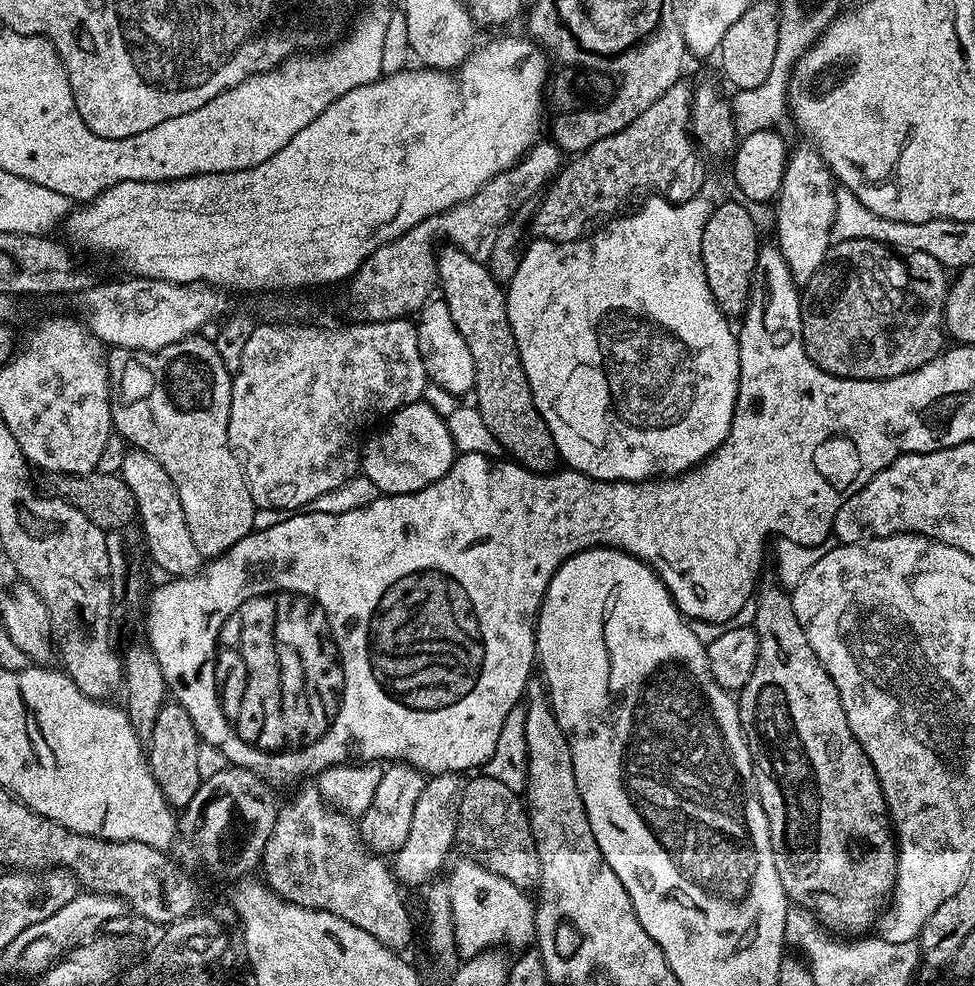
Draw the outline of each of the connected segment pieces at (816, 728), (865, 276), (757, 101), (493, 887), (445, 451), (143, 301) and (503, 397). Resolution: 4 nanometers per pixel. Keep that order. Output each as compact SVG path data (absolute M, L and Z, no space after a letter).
M765 579L757 587L754 599L757 610L752 617L751 627L755 629L758 640L757 662L750 674L749 681L738 692L740 718L744 725L745 738L752 752L753 778L756 781L756 793L762 802L762 810L766 810L766 822L772 839L772 849L776 855L778 878L782 878L784 893L793 905L808 908L824 926L840 934L864 934L868 927L877 923L886 901L892 895L896 884L896 838L892 830L892 822L888 819L888 807L882 794L882 786L878 782L878 774L870 762L870 758L862 750L862 746L854 738L850 722L846 722L846 710L842 710L842 702L838 698L838 690L826 674L818 654L814 654L814 646L806 638L802 630L802 622L798 622L798 614L794 614L794 606L789 589L775 579Z
M837 240L814 278L802 288L800 317L806 354L823 372L847 380L889 380L918 370L945 351L944 303L949 287L944 265L922 250L896 248L880 240Z
M834 12L809 14L806 17L806 24L804 24L804 32L792 34L792 38L790 38L790 32L786 34L786 44L780 46L780 52L776 52L768 78L756 88L739 90L733 95L730 103L737 135L745 136L762 128L772 128L778 126L776 124L780 123L783 118L785 120L788 114L788 82L792 76L793 66L797 64L802 54L810 48L813 42L824 33L825 29L833 23L835 17Z
M464 858L464 861L452 873L447 873L446 879L450 886L450 910L454 912L456 951L461 957L476 956L479 952L487 952L497 946L524 950L535 941L536 906L533 897L528 897L531 895L525 889L514 886L514 882L506 882L506 878L494 874L471 858Z
M419 400L400 408L385 424L378 436L365 443L360 467L367 474L369 485L381 495L405 496L417 492L449 472L456 451L448 423L425 401Z
M136 276L135 278L124 278L128 280L112 280L109 284L100 284L100 282L93 283L92 287L84 289L79 293L78 300L82 307L88 311L88 320L86 319L86 327L92 335L99 338L100 343L112 348L129 348L131 352L157 352L166 346L170 346L179 340L185 340L188 336L197 335L201 331L203 324L208 324L220 311L224 308L224 300L219 291L215 287L198 284L175 284L174 282L166 282L165 280L147 280L145 276Z
M451 242L437 251L436 279L439 295L450 310L450 318L454 318L458 334L462 334L470 346L470 358L474 358L474 407L482 414L486 430L498 438L501 449L515 463L532 472L551 473L558 464L556 443L550 426L546 426L542 414L534 406L530 382L510 330L505 289L489 272L485 261L470 258L468 252Z

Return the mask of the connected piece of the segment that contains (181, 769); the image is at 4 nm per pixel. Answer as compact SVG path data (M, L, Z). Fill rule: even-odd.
M165 702L155 719L153 736L146 743L146 755L148 768L173 809L187 808L190 798L194 798L198 790L201 781L198 774L198 750L201 743L190 714L186 714L181 704Z

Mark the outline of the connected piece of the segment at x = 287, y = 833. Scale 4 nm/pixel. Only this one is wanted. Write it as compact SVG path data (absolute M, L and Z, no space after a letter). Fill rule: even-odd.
M308 786L279 807L260 868L265 883L281 899L338 914L366 934L374 934L382 946L404 950L412 938L408 910L400 897L401 885L380 860L360 839L357 825L328 805L315 786Z

